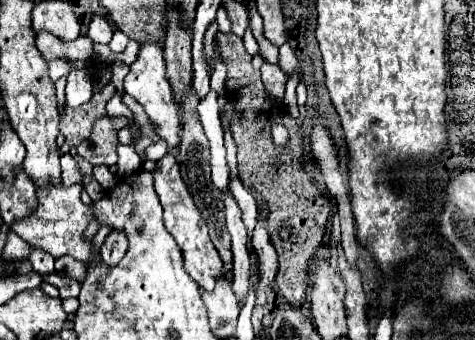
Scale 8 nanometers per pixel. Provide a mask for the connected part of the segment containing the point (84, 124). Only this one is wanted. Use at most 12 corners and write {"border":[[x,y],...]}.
{"border":[[113,82],[79,108],[63,108],[61,134],[71,146],[91,136],[117,94]]}

